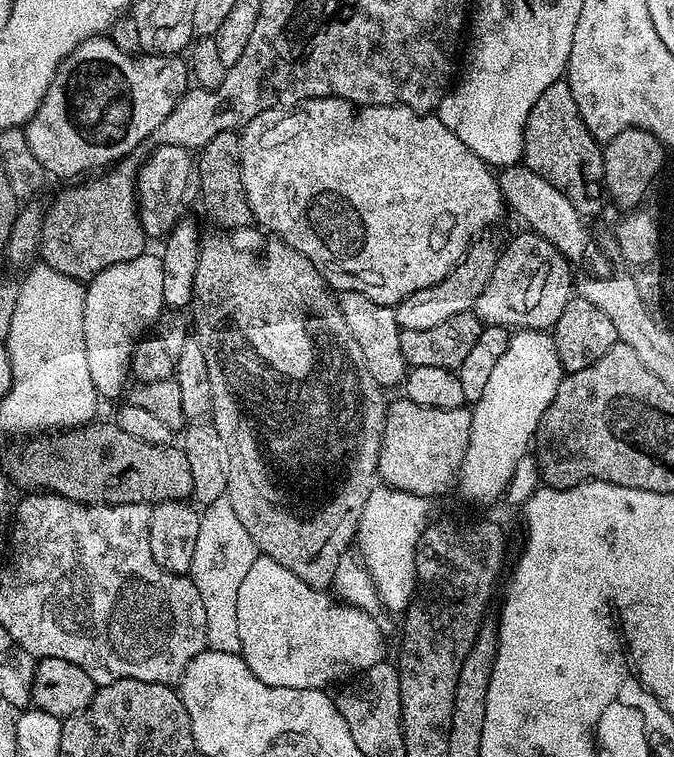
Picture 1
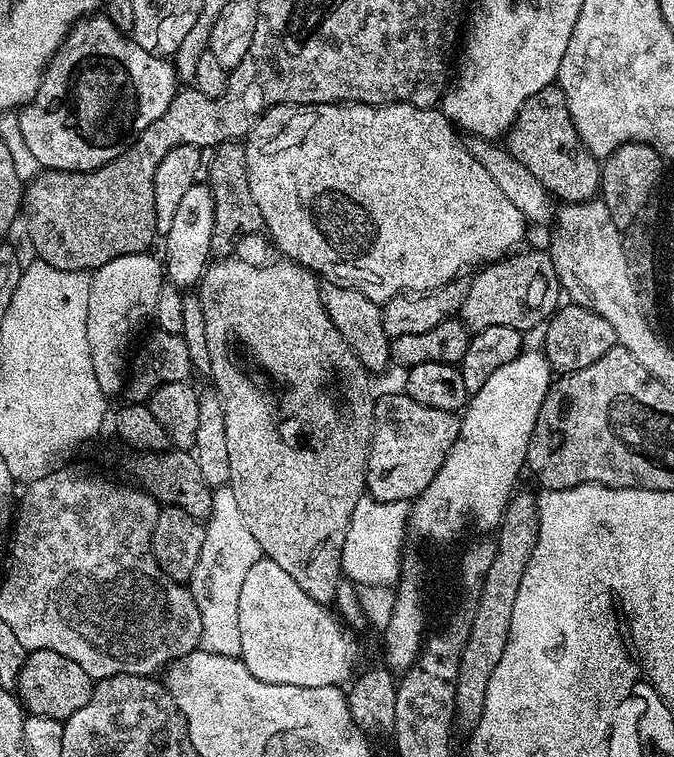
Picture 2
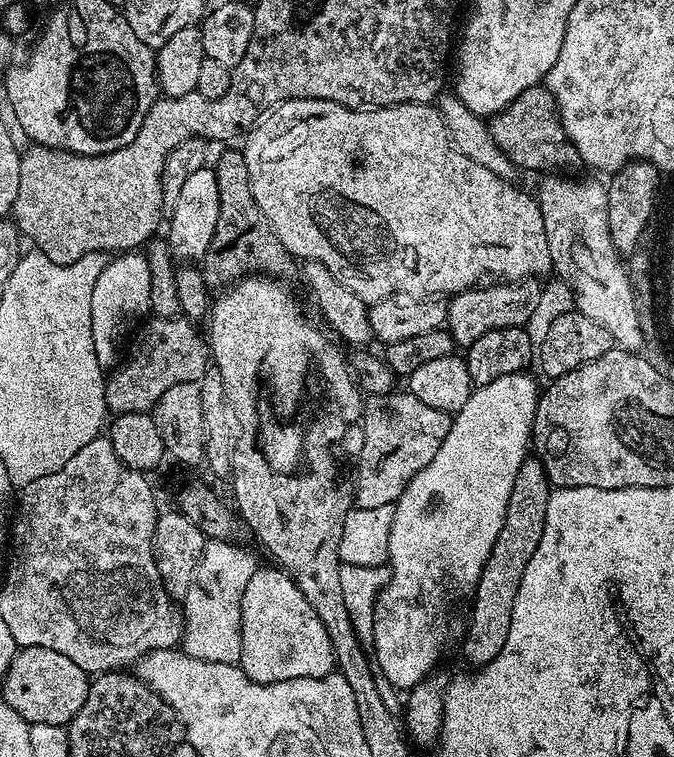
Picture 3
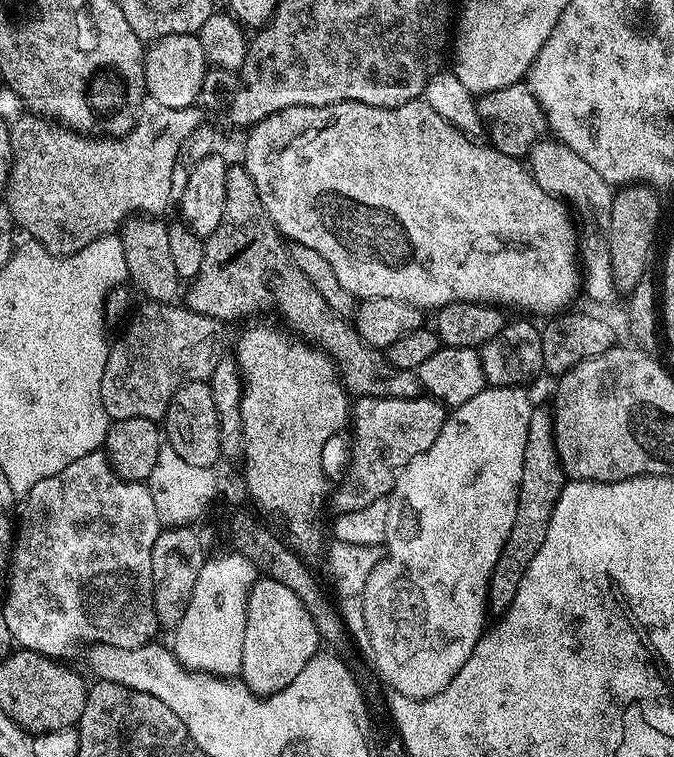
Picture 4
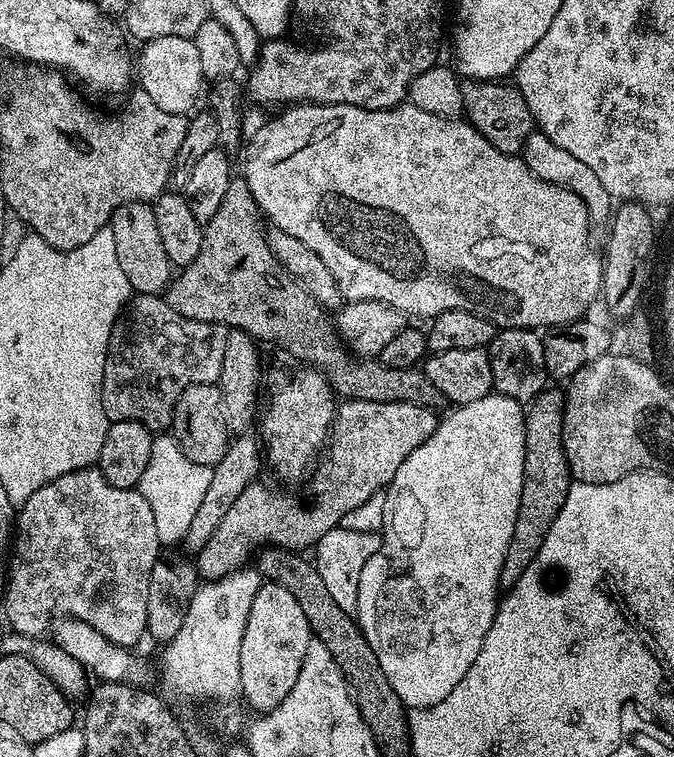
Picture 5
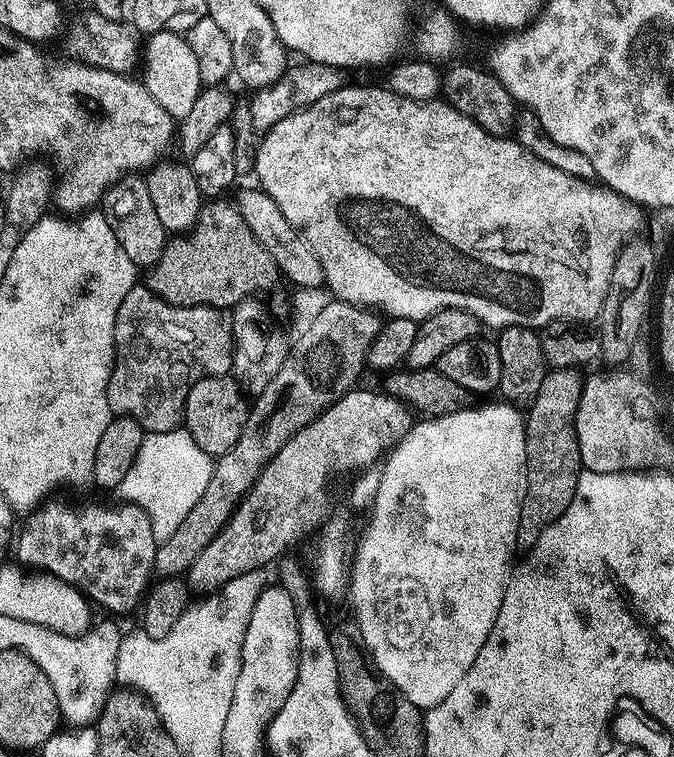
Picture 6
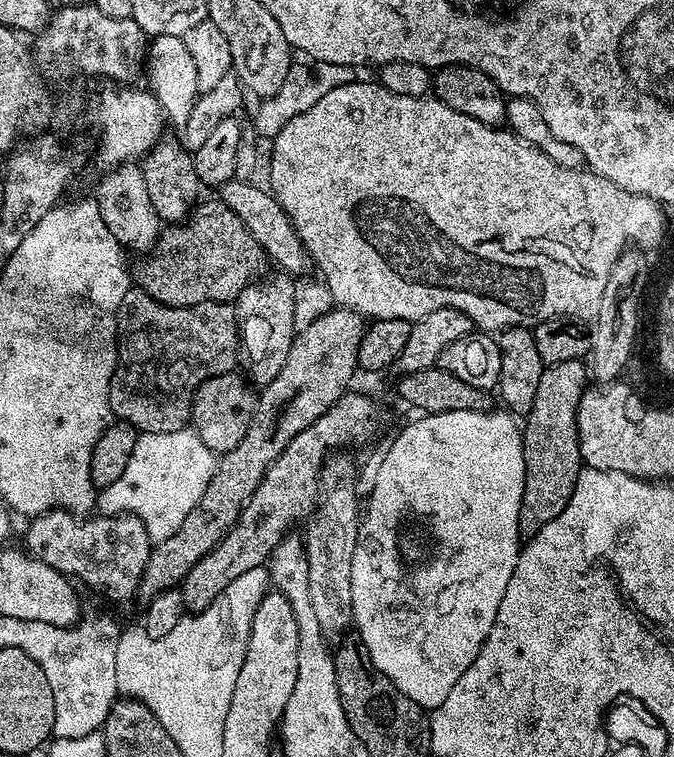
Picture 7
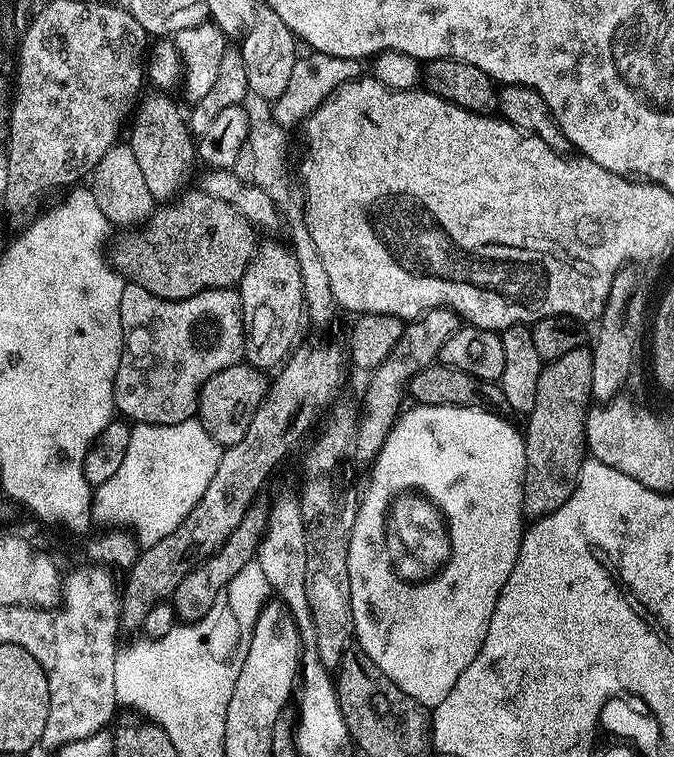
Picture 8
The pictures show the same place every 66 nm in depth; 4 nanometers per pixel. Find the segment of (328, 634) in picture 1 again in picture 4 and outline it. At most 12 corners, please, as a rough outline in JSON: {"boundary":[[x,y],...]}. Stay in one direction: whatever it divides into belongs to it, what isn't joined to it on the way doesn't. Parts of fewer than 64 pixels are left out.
{"boundary":[[257,579],[239,679],[290,686],[322,641],[283,582]]}

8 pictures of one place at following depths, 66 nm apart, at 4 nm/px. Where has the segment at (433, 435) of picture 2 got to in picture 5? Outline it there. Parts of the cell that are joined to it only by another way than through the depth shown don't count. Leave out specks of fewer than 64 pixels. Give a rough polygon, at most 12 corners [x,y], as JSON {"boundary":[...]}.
{"boundary":[[344,400],[312,500],[254,482],[195,553],[201,581],[311,549],[387,489],[438,423]]}

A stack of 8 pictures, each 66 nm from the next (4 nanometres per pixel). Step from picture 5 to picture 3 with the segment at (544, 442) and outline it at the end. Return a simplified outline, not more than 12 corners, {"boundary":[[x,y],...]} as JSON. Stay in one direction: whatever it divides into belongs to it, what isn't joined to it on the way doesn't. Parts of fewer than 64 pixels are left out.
{"boundary":[[525,458],[506,522],[470,600],[464,656],[489,664],[506,644],[549,491]]}

